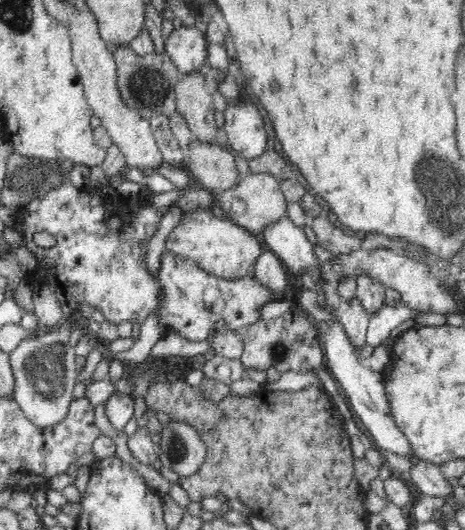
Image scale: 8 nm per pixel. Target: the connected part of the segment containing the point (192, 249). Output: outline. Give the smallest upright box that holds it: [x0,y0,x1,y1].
[165,208,262,280]

